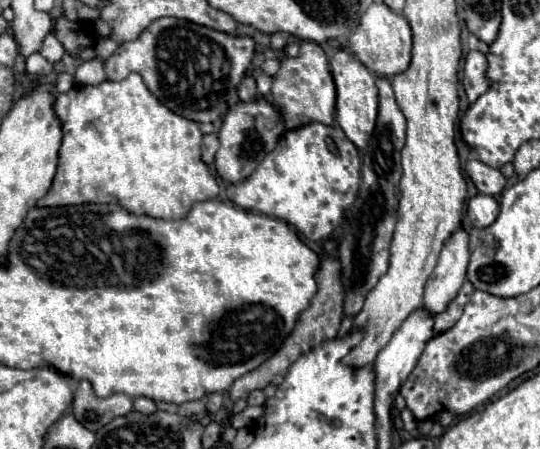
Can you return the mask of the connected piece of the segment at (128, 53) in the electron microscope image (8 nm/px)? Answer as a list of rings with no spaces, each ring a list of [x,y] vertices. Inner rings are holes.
[[[161,17],[139,39],[121,43],[105,61],[105,71],[109,81],[121,81],[135,71],[143,77],[149,91],[173,113],[197,123],[213,123],[227,113],[229,99],[235,97],[237,85],[251,65],[253,49],[251,37],[227,35],[177,17]]]

